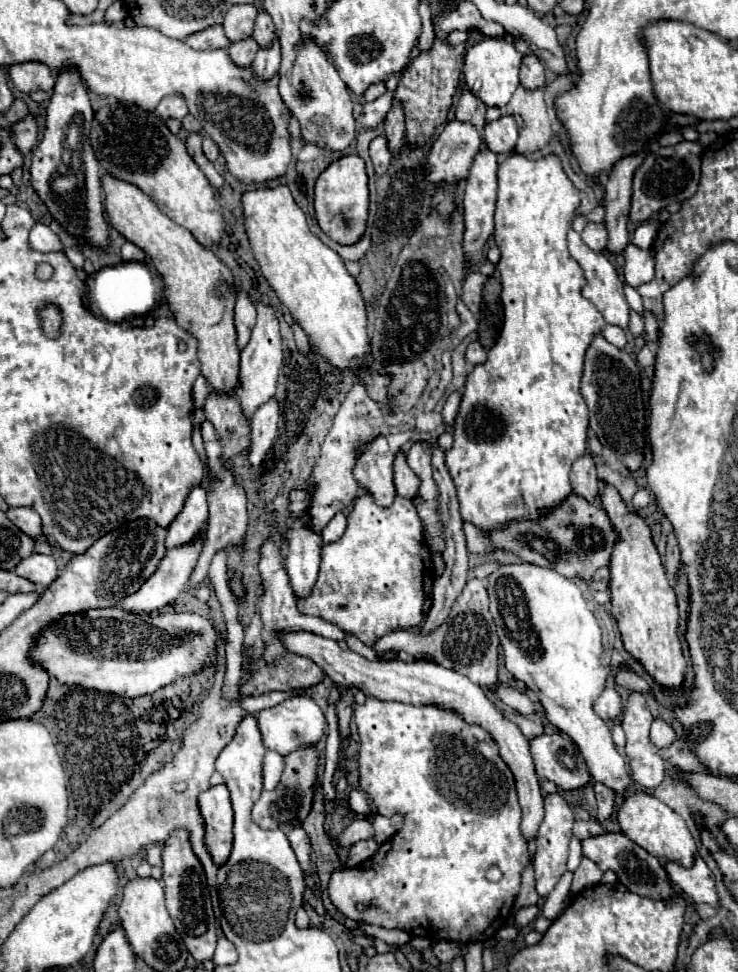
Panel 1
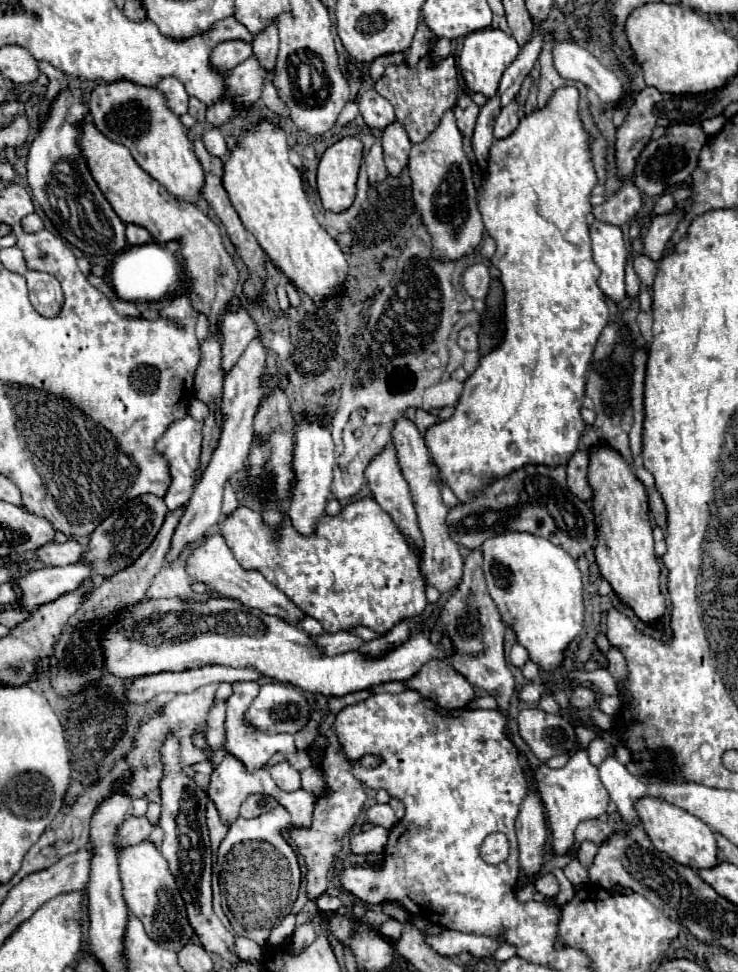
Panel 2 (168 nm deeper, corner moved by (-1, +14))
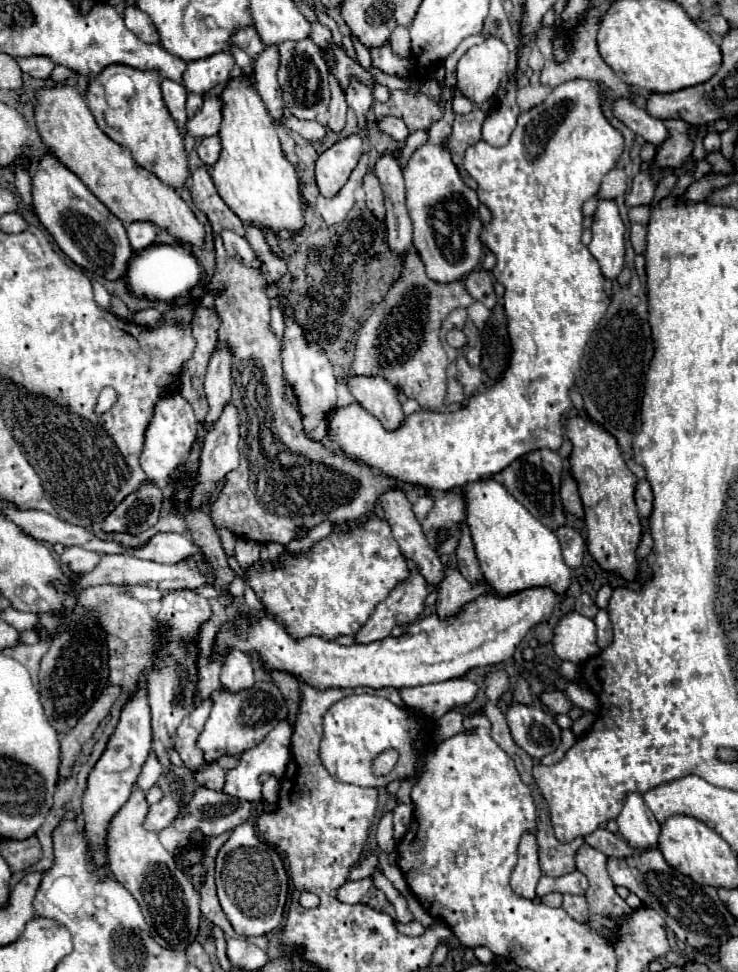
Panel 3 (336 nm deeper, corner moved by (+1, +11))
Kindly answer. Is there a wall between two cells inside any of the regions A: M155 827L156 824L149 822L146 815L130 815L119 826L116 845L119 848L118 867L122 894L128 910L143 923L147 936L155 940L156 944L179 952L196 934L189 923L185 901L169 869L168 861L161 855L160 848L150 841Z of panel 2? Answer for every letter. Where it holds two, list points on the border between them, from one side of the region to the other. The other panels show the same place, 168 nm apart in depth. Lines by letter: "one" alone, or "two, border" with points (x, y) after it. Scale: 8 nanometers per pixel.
A: two, border (149, 840), (140, 840), (135, 844), (122, 846), (119, 849)

